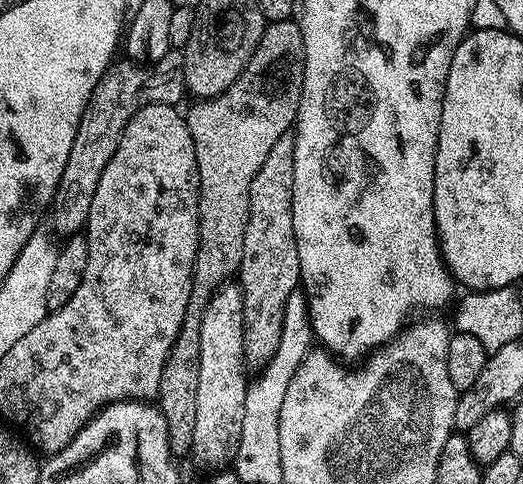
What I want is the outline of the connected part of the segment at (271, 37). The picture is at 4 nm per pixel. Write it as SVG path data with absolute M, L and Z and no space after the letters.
M296 21L270 22L266 25L263 36L255 48L245 71L221 94L213 98L198 101L197 106L187 110L185 123L191 132L191 140L195 144L197 157L197 215L199 216L199 236L197 237L197 259L193 265L193 283L191 296L187 304L187 312L183 316L183 324L179 328L179 336L167 356L167 364L163 368L161 383L157 389L156 405L161 411L162 420L166 424L166 436L169 437L169 453L188 455L193 449L195 436L195 392L199 392L199 356L203 336L201 321L213 295L230 281L229 278L238 273L243 260L243 232L249 219L249 189L251 180L255 180L255 172L263 168L263 160L267 160L267 152L271 152L275 140L279 136L290 133L297 120L297 109L301 99L301 84L305 71L305 49L301 36L300 25Z

